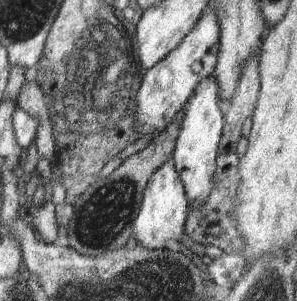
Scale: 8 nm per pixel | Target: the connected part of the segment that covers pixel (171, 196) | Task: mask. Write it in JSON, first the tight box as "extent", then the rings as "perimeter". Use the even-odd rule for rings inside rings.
{"extent":[133,158,190,250],"perimeter":[[[172,158],[165,160],[155,170],[142,197],[142,206],[133,224],[133,236],[138,245],[152,250],[177,246],[185,238],[185,222],[189,215],[190,203],[185,186],[181,182]]]}

